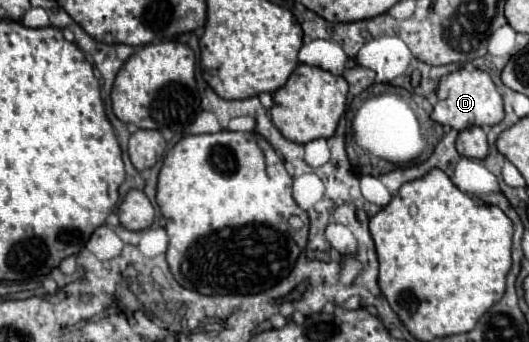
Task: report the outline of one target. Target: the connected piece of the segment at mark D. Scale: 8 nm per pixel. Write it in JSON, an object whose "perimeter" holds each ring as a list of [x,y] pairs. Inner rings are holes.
{"perimeter":[[[455,70],[441,78],[437,86],[437,98],[439,102],[433,108],[431,118],[439,124],[447,124],[455,130],[465,130],[471,126],[483,126],[489,128],[503,120],[503,100],[497,92],[497,86],[493,84],[491,76],[483,70]]]}

